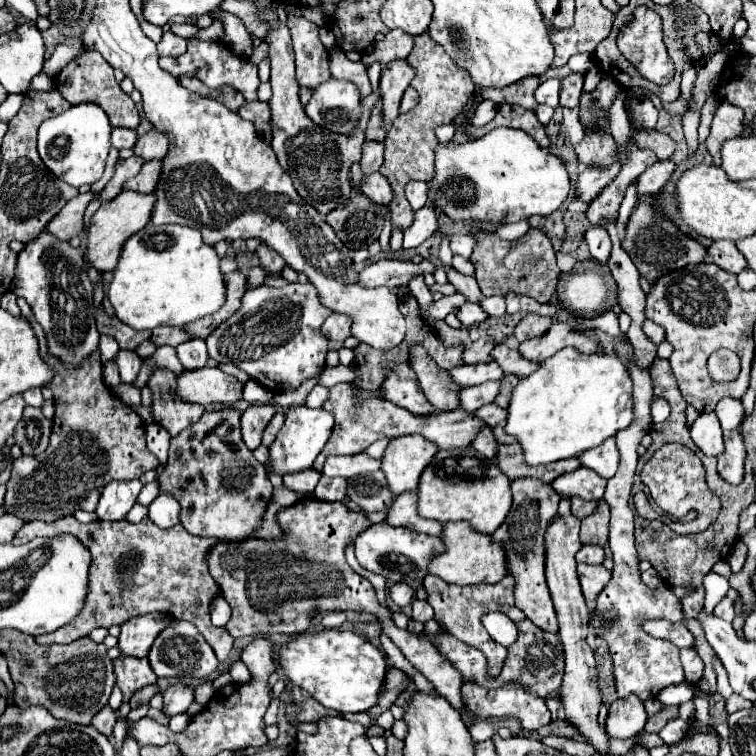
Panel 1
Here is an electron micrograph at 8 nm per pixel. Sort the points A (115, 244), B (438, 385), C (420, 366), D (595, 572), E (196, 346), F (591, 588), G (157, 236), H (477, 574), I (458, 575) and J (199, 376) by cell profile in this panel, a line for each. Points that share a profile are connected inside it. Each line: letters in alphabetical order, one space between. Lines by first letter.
A
B C
D F
E
G
H I
J

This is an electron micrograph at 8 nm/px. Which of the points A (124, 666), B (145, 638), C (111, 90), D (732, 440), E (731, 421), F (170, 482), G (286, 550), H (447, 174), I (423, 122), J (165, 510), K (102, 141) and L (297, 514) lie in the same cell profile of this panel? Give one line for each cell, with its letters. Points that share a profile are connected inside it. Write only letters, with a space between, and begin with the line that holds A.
A
B
C
D
E
F
G L
H
I
J
K

